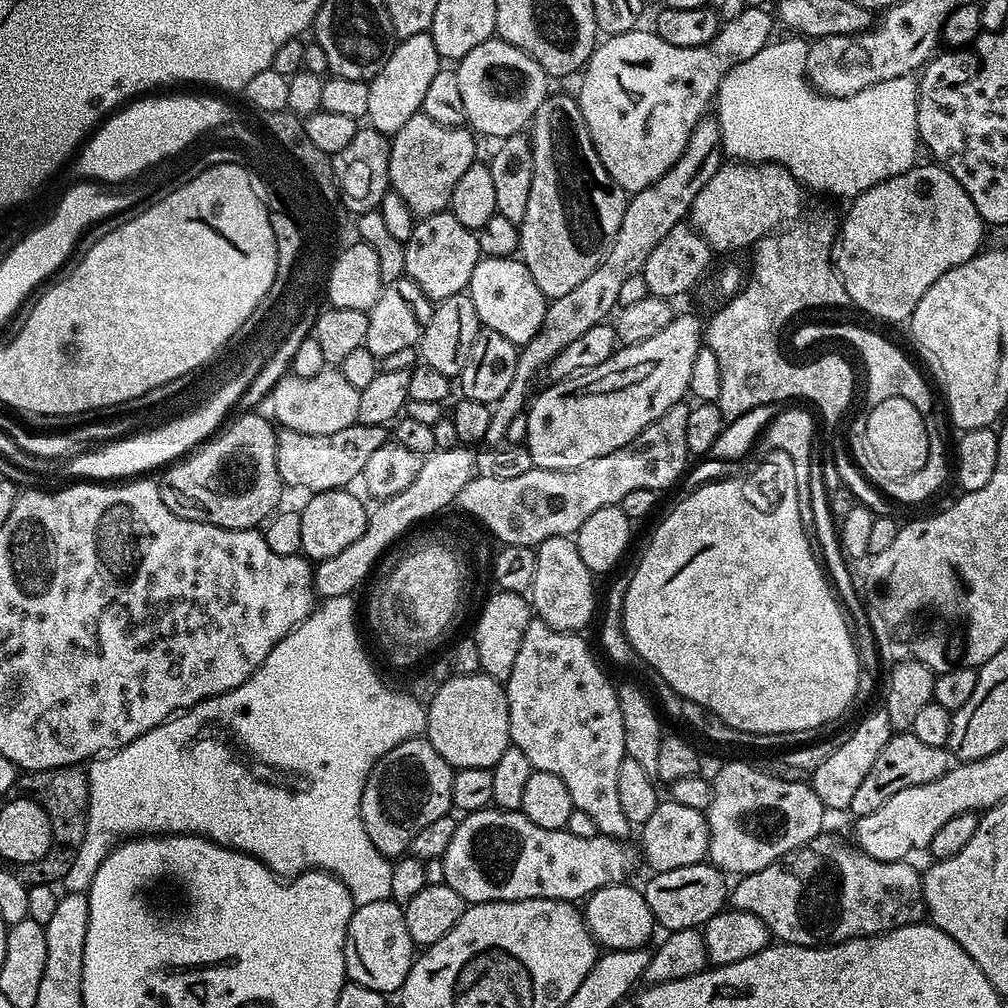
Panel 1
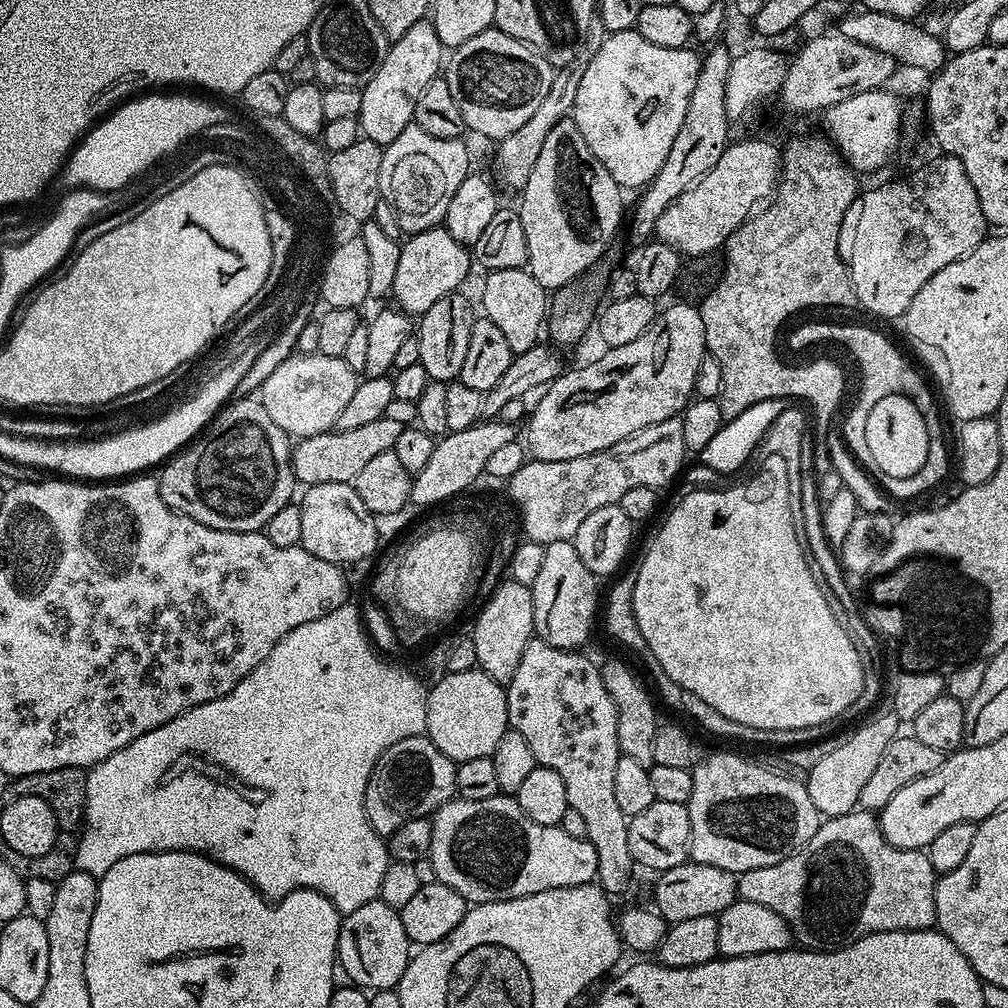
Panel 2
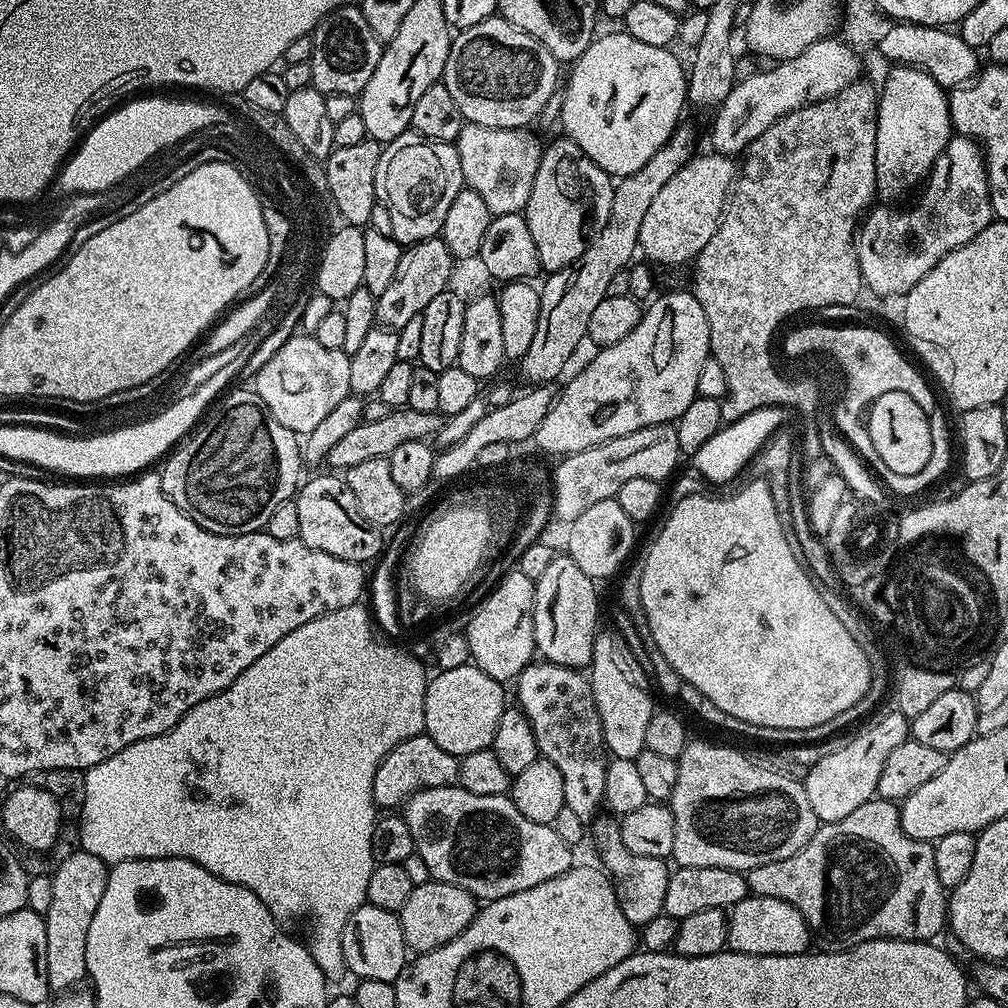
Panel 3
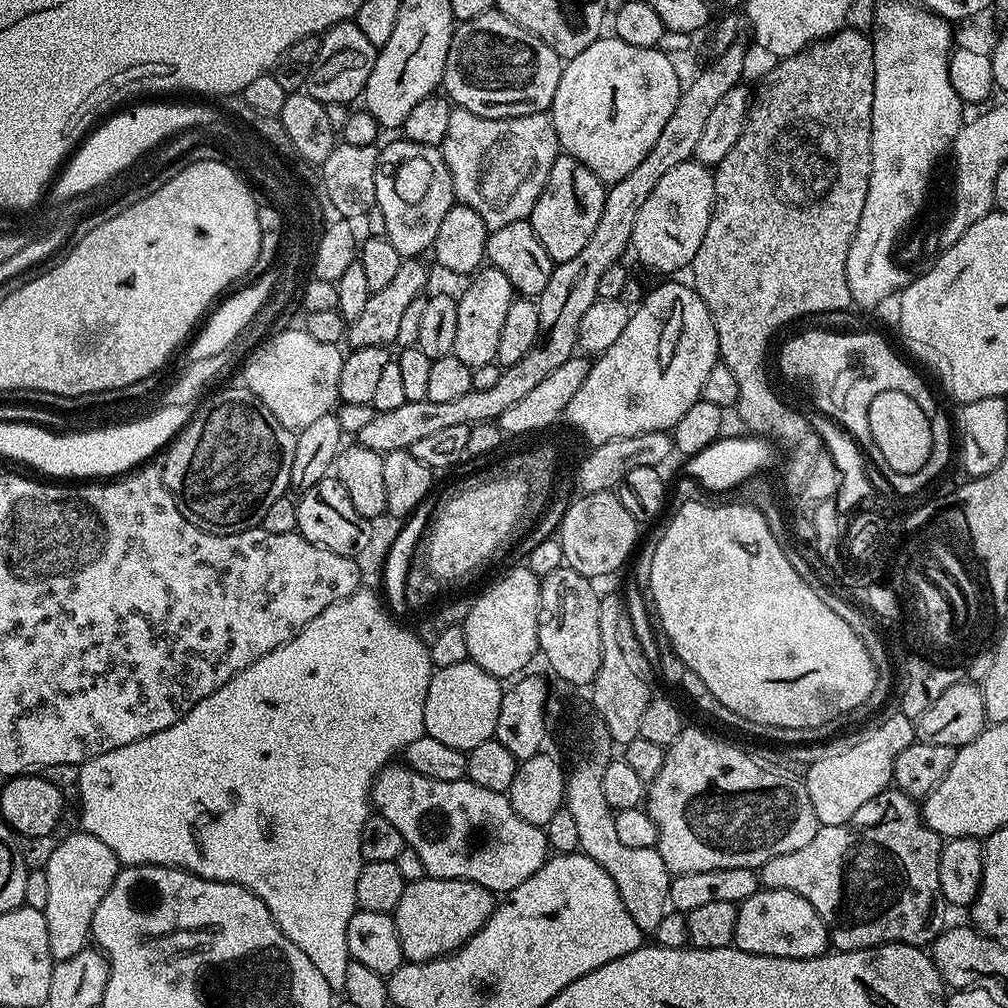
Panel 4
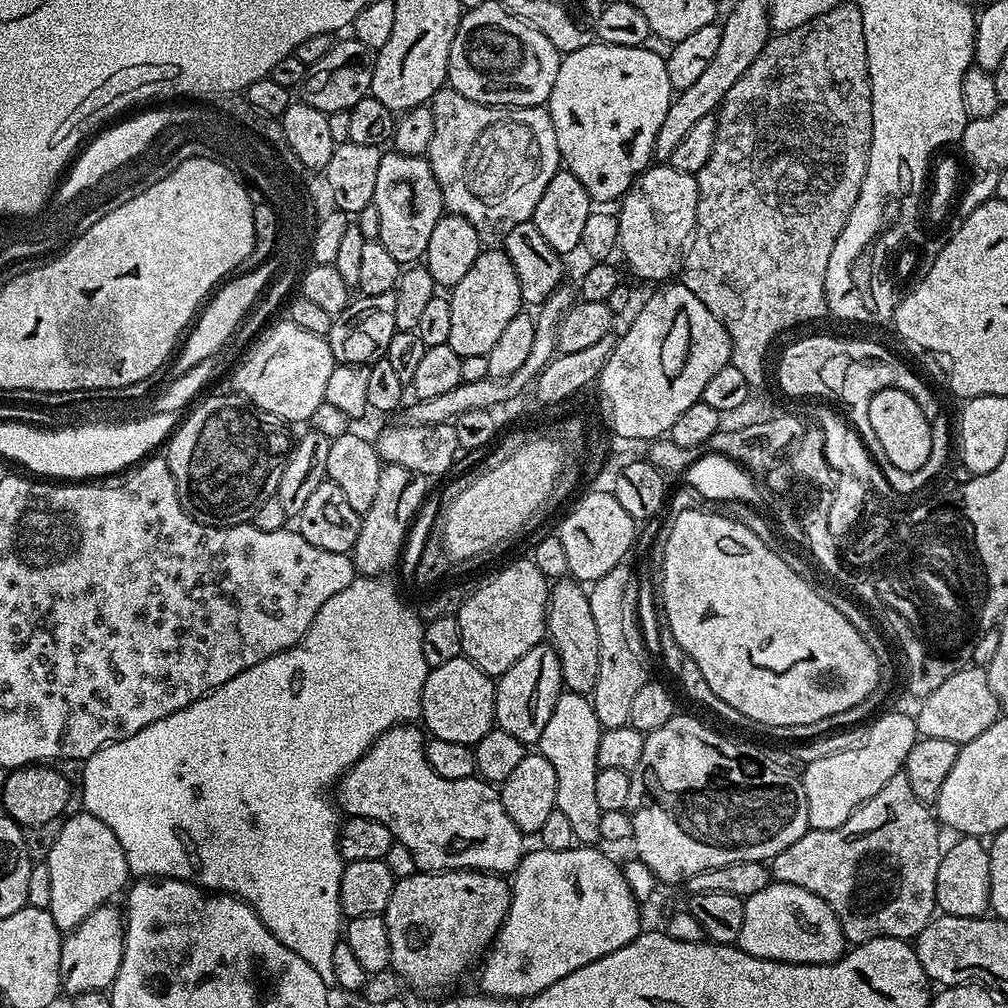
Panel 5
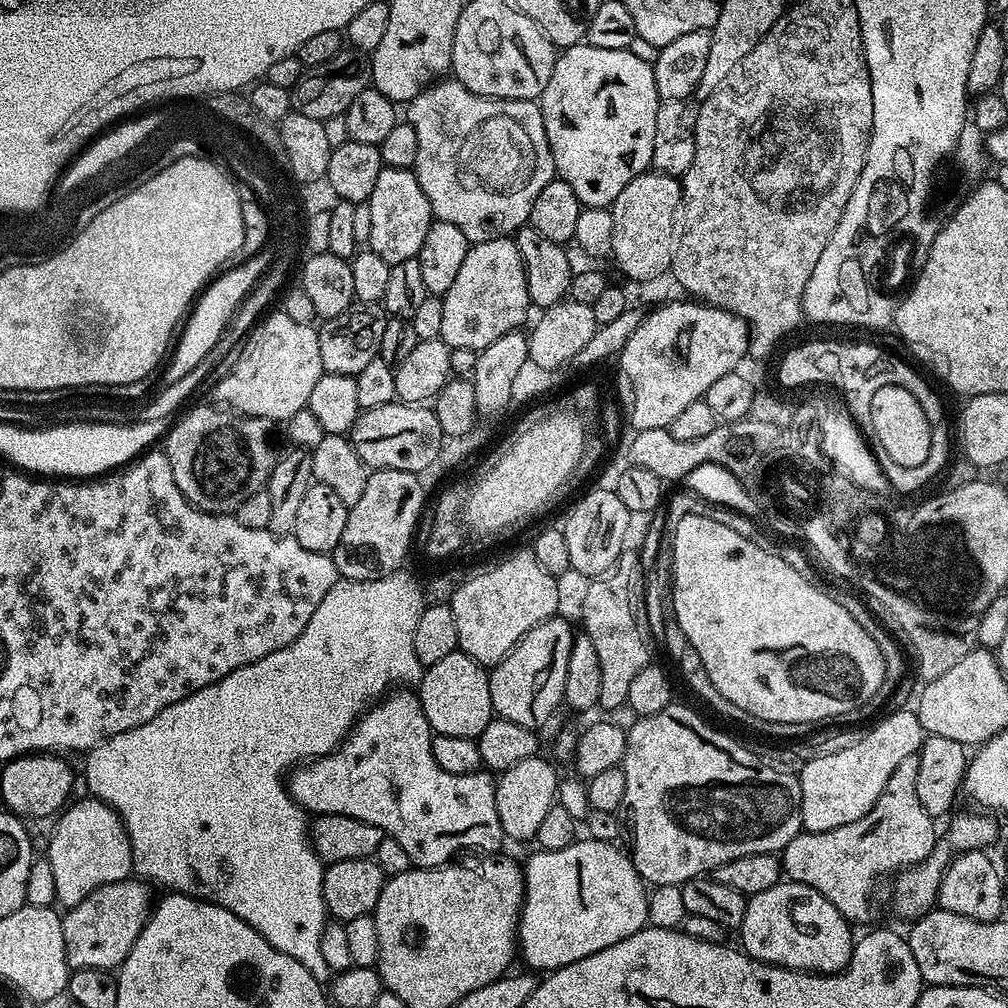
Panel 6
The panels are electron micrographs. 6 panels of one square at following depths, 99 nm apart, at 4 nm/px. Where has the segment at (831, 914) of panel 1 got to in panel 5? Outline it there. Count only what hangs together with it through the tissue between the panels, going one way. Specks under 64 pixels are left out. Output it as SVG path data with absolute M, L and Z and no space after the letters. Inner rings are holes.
M900 771L874 794L842 826L834 830L811 829L798 842L786 846L770 861L773 881L802 886L810 894L818 894L844 926L844 939L853 945L874 938L898 938L915 941L920 932L937 915L936 879L942 855L941 825L933 809L910 790L910 778Z

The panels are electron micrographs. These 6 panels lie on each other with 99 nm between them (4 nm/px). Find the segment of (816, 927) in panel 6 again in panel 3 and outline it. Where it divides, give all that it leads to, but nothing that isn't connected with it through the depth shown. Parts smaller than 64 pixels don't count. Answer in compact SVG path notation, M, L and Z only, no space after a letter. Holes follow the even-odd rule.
M749 894L728 912L728 948L755 956L793 956L810 948L810 929L790 902ZM809 940L809 944L808 944Z

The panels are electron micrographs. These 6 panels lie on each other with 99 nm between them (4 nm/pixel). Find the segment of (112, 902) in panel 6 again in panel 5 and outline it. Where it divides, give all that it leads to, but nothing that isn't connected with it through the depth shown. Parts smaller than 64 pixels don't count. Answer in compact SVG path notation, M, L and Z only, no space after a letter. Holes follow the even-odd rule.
M113 906L94 910L90 918L60 941L60 987L65 997L111 989L122 966L125 917Z

